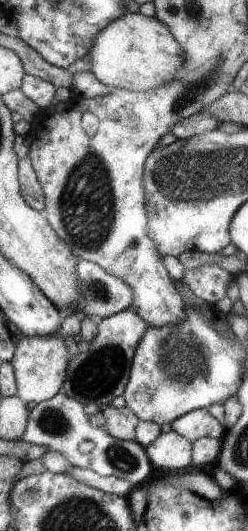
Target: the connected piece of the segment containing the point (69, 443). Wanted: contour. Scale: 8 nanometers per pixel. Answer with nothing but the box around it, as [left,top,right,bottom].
[20,392,152,487]

